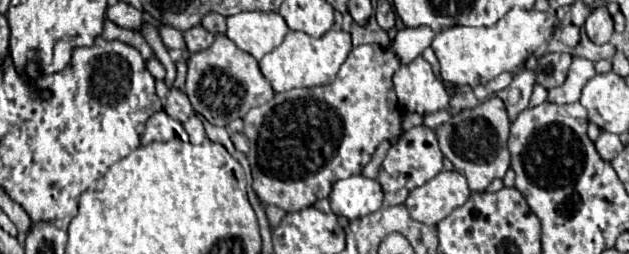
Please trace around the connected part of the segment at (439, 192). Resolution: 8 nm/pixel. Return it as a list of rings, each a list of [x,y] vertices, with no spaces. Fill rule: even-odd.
[[[439,172],[435,178],[415,188],[405,206],[413,220],[423,224],[439,224],[447,218],[455,208],[463,206],[469,198],[471,190],[461,172]]]

